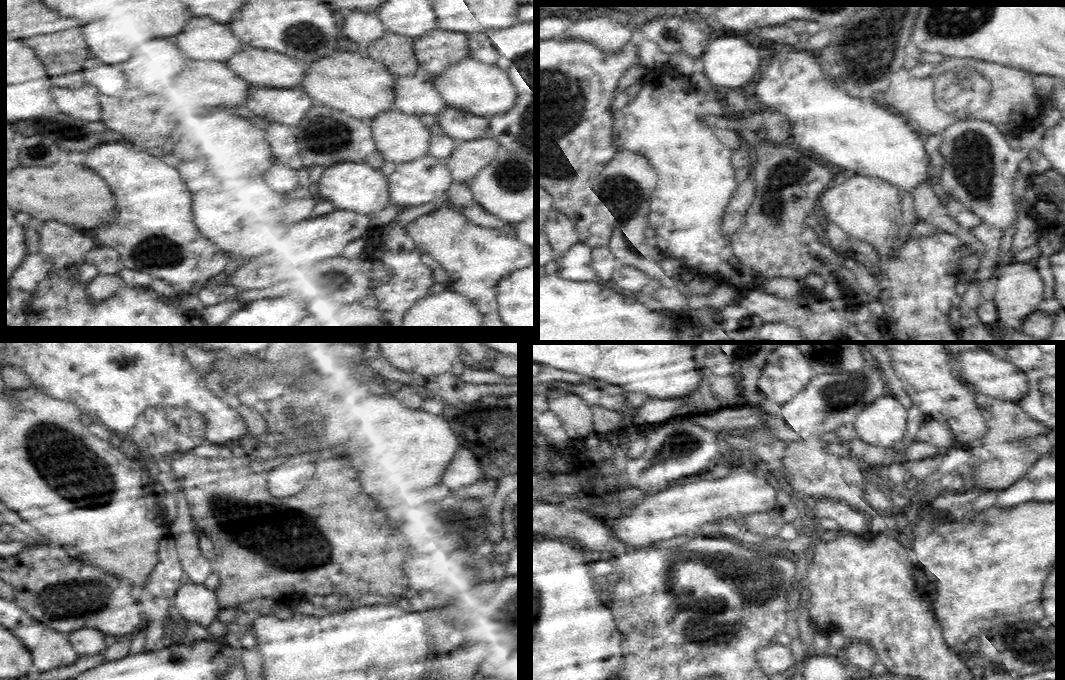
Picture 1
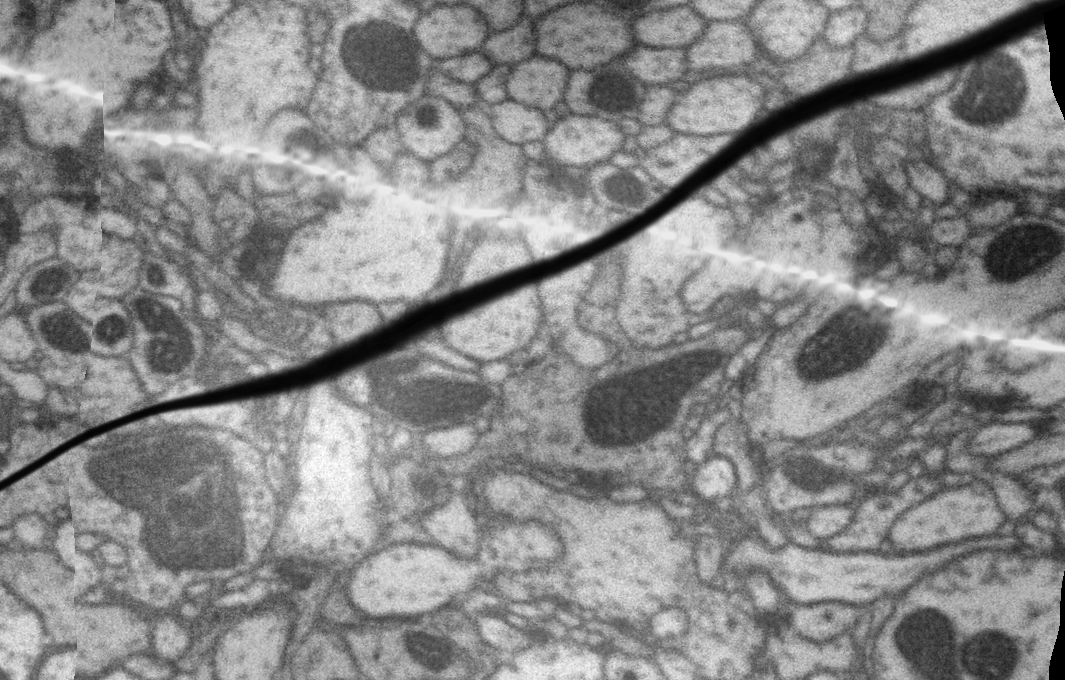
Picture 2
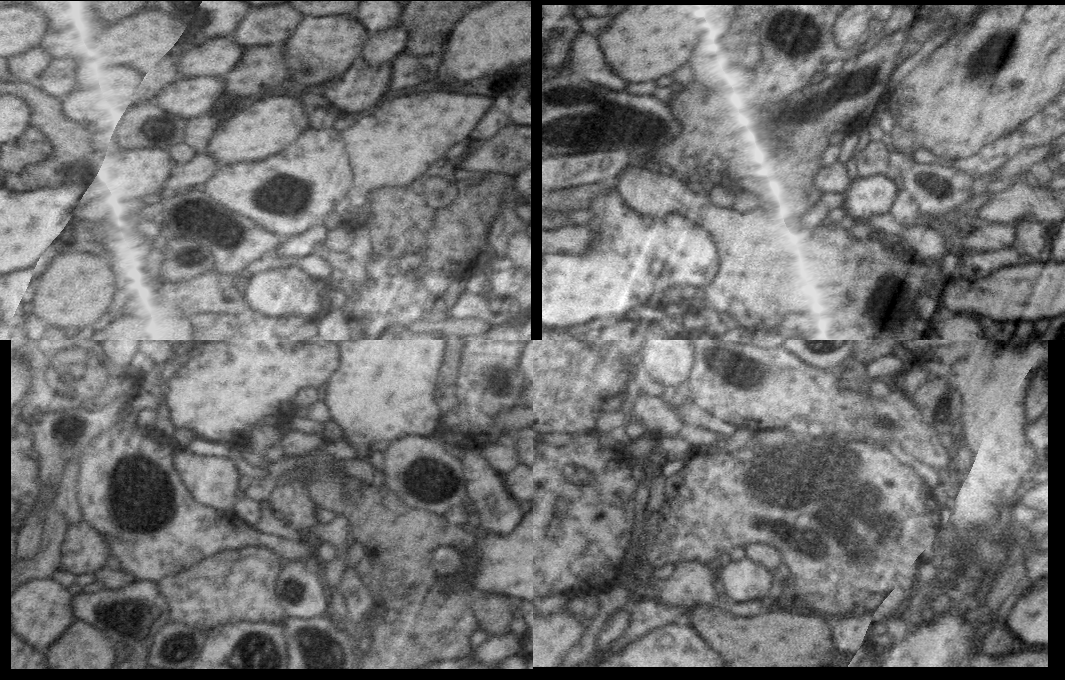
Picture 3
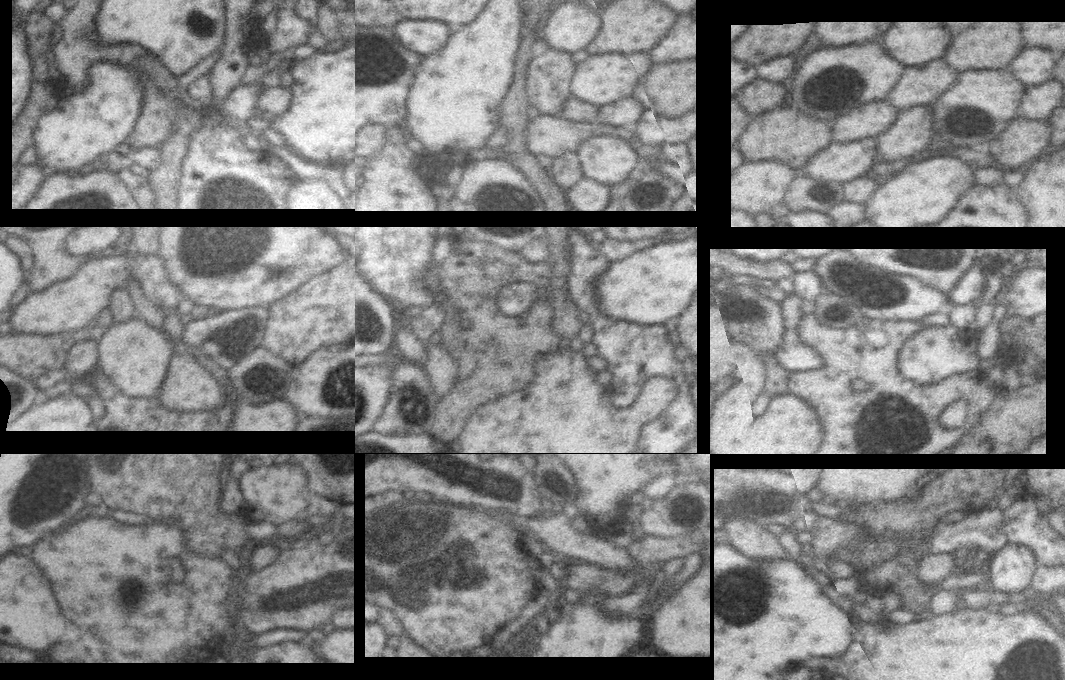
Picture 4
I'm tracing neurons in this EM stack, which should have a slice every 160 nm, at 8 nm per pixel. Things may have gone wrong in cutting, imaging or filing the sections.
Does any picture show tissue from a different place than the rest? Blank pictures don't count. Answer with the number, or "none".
none

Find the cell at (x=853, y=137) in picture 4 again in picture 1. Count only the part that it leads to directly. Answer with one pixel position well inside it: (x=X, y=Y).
(x=261, y=67)

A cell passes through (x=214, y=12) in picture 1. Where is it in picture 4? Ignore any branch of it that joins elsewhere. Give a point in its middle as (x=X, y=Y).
(x=913, y=40)

